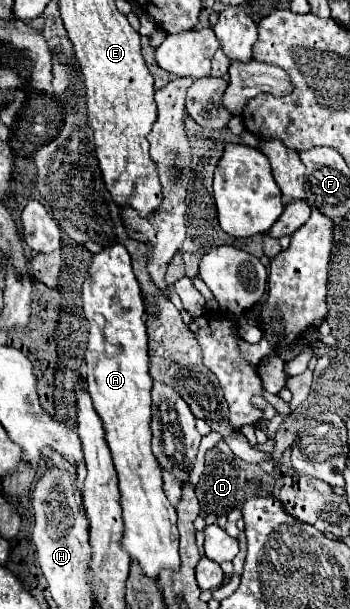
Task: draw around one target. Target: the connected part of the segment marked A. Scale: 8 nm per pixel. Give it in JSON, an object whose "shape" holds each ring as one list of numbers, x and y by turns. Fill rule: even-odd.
{"shape":[[112,245,104,247,100,253,92,257,92,263,88,265,88,275,82,285,82,313,86,321,90,323,90,335,88,335,88,349,84,355,86,361,86,385,88,393,92,397,92,405,96,413,100,415,106,431,106,443,112,453,114,469,118,473,118,489,120,489,120,505,122,505,122,519,124,519,124,539,122,547,128,551,132,559,136,559,150,579,156,579,162,569,176,571,180,567,178,557,178,531,176,531,176,509,170,505,162,491,162,473,160,465,156,463,156,457,150,449,150,387,152,379,148,375,148,335,146,335,146,321,144,317,144,301,140,295,140,285,132,273,130,255,124,249,124,245],[96,315,102,315,104,325,98,325],[108,341,112,345,120,345,122,351,116,357,106,357,102,343]]}

